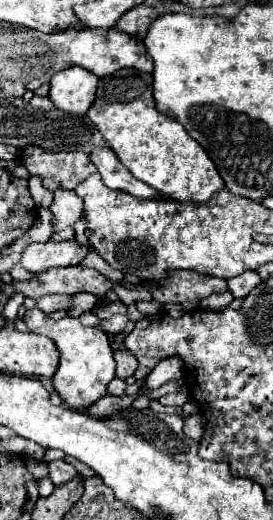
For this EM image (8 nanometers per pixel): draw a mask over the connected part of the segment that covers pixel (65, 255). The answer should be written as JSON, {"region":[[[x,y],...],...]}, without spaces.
{"region":[[[75,239],[73,241],[47,241],[47,243],[31,243],[23,255],[19,265],[33,275],[45,273],[53,267],[73,267],[79,265],[89,249],[81,247]]]}

